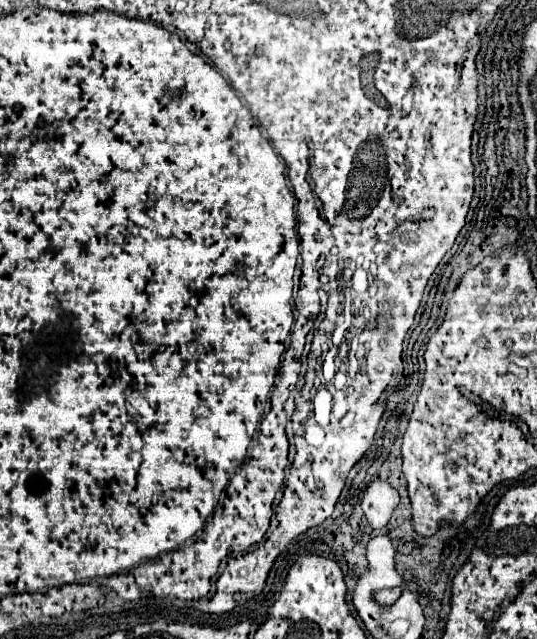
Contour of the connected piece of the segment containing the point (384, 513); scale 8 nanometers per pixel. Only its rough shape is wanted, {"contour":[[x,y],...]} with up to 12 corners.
{"contour":[[374,481],[362,495],[372,529],[388,525],[400,497],[392,485]]}

